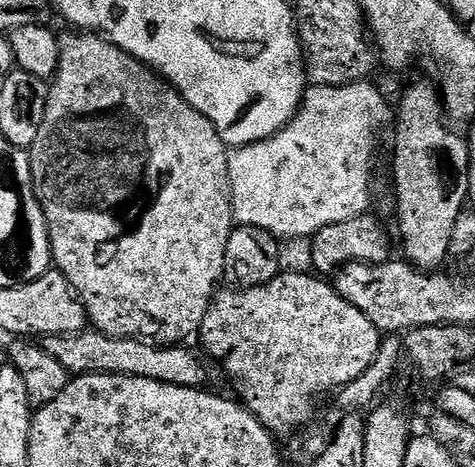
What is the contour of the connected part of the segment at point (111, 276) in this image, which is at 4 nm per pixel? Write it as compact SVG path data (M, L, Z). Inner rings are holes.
M68 30L60 36L60 57L56 59L56 74L48 84L48 101L44 107L44 121L30 149L32 185L34 194L42 206L42 214L48 223L48 237L52 247L53 265L72 284L73 293L84 306L91 327L108 336L146 340L161 346L181 343L183 332L199 329L208 305L218 291L216 283L224 276L226 242L230 238L232 218L232 187L228 177L228 153L230 149L216 128L201 112L194 110L179 92L152 71L141 60L135 60L126 50L111 44L107 38L87 30Z

